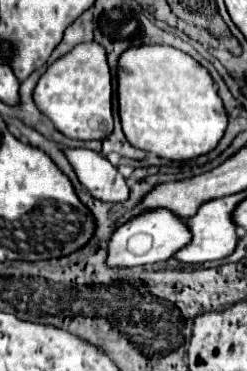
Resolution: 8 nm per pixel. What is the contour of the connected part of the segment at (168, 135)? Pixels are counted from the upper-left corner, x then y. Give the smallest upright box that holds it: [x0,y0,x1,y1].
[117,44,227,160]

